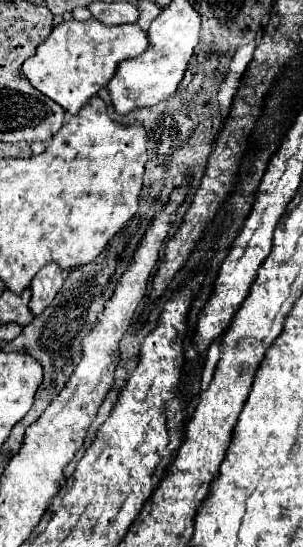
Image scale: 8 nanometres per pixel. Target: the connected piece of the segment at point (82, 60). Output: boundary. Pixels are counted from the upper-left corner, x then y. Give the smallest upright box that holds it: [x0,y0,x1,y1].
[23,18,147,114]

